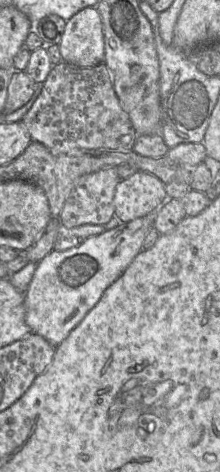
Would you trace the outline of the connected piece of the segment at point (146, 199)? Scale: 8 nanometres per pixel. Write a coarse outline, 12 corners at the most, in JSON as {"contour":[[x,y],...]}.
{"contour":[[137,171],[117,184],[114,215],[129,222],[167,199],[156,176]]}

